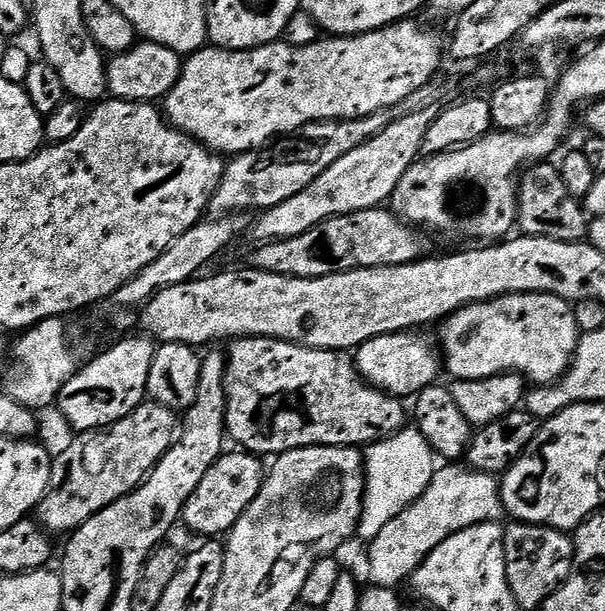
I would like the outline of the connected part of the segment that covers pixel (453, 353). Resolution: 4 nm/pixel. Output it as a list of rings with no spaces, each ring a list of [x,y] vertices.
[[[532,291],[516,295],[498,295],[496,299],[486,299],[483,303],[471,303],[448,315],[442,320],[439,329],[441,363],[446,374],[447,371],[451,374],[452,380],[488,379],[494,375],[514,373],[524,376],[526,382],[531,385],[558,384],[576,358],[581,336],[575,320],[574,306],[568,300]]]

